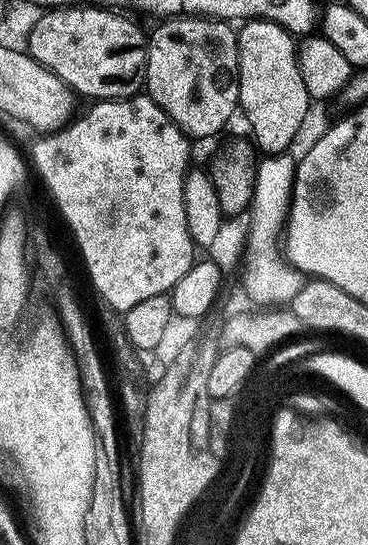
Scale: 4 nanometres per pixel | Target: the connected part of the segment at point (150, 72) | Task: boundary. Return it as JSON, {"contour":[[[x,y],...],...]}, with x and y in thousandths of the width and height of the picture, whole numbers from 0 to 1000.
{"contour":[[[465,35],[405,68],[397,169],[511,251],[584,251],[652,206],[649,64],[620,40],[582,35]]]}

